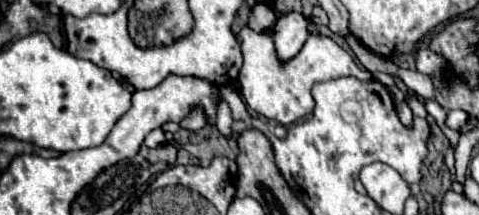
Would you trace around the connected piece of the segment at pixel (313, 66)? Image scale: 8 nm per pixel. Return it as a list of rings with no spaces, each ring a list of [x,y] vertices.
[[[246,25],[237,35],[237,40],[243,51],[239,83],[247,107],[259,115],[265,115],[267,119],[279,121],[284,126],[294,124],[297,119],[313,111],[315,101],[311,89],[315,83],[347,75],[361,79],[363,75],[363,69],[357,67],[353,57],[345,49],[341,49],[331,37],[325,37],[321,33],[310,35],[307,45],[303,45],[303,49],[291,61],[279,61],[279,57],[275,57],[275,45],[267,32],[256,33]]]

